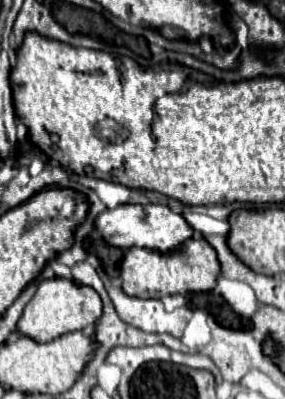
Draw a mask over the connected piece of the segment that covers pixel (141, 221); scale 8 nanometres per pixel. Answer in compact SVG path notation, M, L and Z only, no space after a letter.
M147 203L147 205L119 205L117 209L107 209L97 217L97 227L103 231L103 237L109 245L129 249L129 247L149 247L169 252L187 239L193 237L191 225L183 215L173 213L167 205Z

